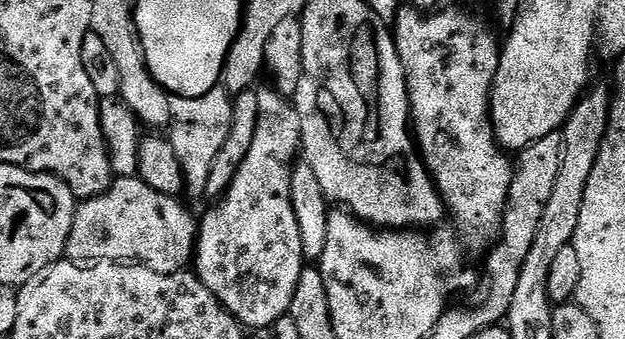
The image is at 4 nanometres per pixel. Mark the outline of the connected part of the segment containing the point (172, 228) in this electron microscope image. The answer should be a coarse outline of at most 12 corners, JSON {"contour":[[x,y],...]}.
{"contour":[[115,178],[74,212],[71,263],[174,275],[199,224],[181,198]]}

